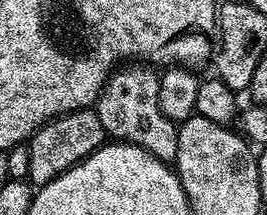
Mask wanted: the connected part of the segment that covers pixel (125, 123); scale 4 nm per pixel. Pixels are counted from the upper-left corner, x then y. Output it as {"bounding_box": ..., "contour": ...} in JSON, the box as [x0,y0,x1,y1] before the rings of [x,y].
{"bounding_box":[96,66,178,165],"contour":[[[126,66],[115,71],[98,95],[96,111],[111,141],[140,146],[164,164],[173,165],[178,149],[178,124],[164,116],[157,97],[159,73],[150,66]]]}

